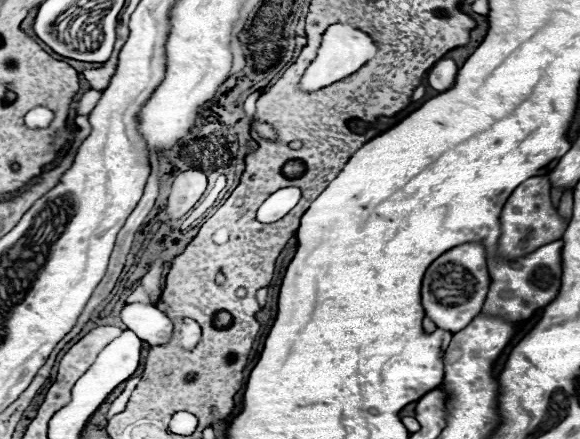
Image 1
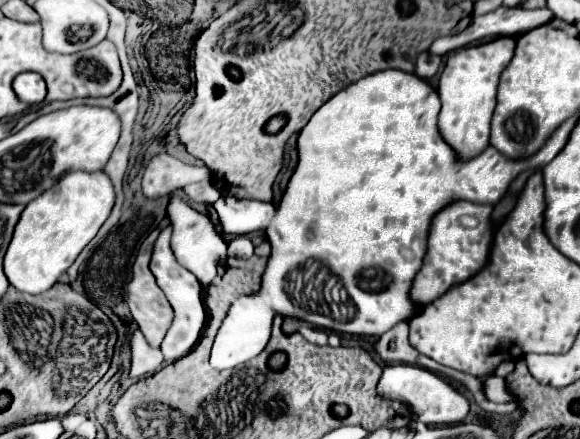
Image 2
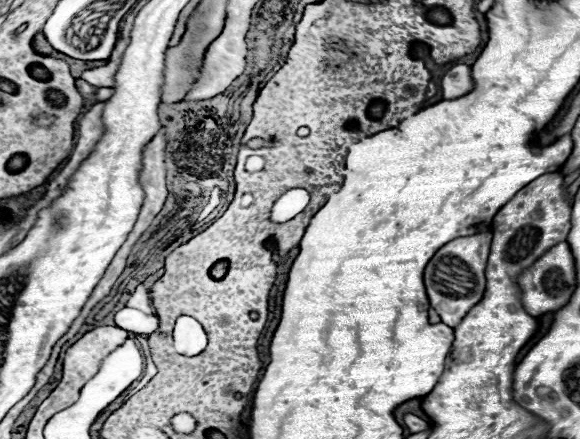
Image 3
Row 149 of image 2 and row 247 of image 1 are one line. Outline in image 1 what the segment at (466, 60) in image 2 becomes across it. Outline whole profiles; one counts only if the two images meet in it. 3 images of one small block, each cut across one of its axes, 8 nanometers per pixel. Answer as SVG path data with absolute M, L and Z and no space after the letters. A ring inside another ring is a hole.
M480 242L458 244L456 248L438 256L426 270L422 282L422 306L438 328L458 332L482 310L490 288L490 274L486 266L486 248Z

